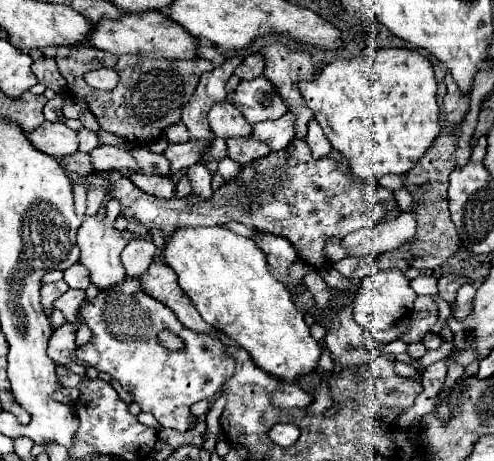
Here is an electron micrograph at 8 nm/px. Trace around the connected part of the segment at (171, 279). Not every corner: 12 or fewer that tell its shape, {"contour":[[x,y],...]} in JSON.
{"contour":[[153,260],[137,276],[143,292],[193,332],[221,334],[195,310],[175,272]]}

